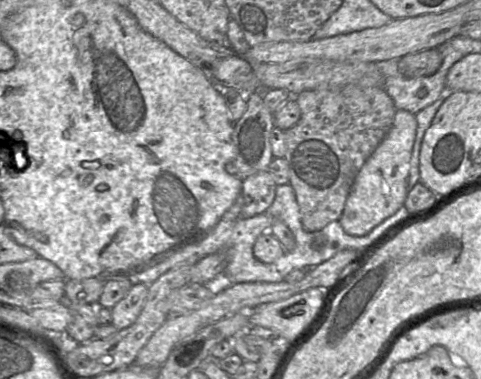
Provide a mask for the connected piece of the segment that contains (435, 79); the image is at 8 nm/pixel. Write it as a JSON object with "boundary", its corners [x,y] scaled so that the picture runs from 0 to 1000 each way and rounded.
{"boundary":[[[936,108],[911,127],[921,150],[913,182],[894,201],[844,206],[827,187],[832,153],[773,164],[792,179],[802,211],[802,245],[817,264],[823,290],[846,290],[859,301],[902,272],[923,243],[933,182],[965,145],[938,124]]]}

